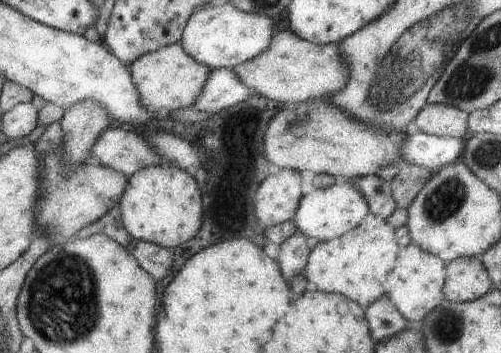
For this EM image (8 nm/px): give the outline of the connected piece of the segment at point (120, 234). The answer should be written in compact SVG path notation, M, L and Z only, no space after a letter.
M119 204L114 205L107 213L103 214L101 219L86 225L76 233L79 239L87 239L95 234L105 234L123 247L127 247L131 243L132 237L125 231Z

